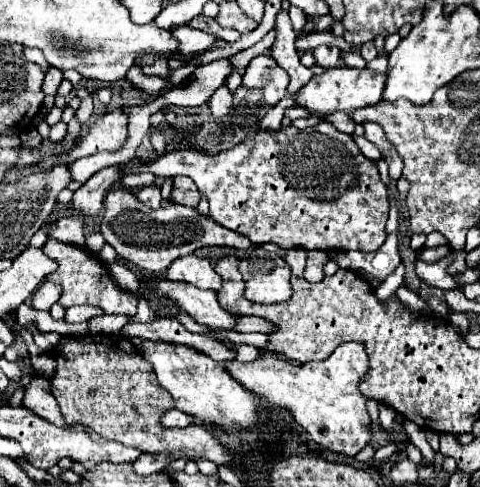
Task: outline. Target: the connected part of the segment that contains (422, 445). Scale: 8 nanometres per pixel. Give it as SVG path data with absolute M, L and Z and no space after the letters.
M405 420L403 428L405 428L405 432L407 432L409 440L413 440L413 442L419 446L419 450L423 452L423 456L425 456L425 462L433 462L433 458L435 458L435 452L433 452L433 448L429 446L429 442L425 440L425 432L423 432L419 426L415 426L413 422L409 422L409 420Z

